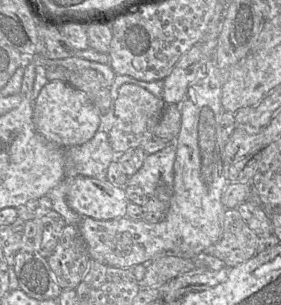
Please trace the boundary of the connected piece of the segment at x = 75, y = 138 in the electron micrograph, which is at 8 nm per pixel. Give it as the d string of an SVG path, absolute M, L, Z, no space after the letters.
M49 81L33 102L33 119L38 133L60 148L85 144L93 138L101 114L82 91L63 81Z

